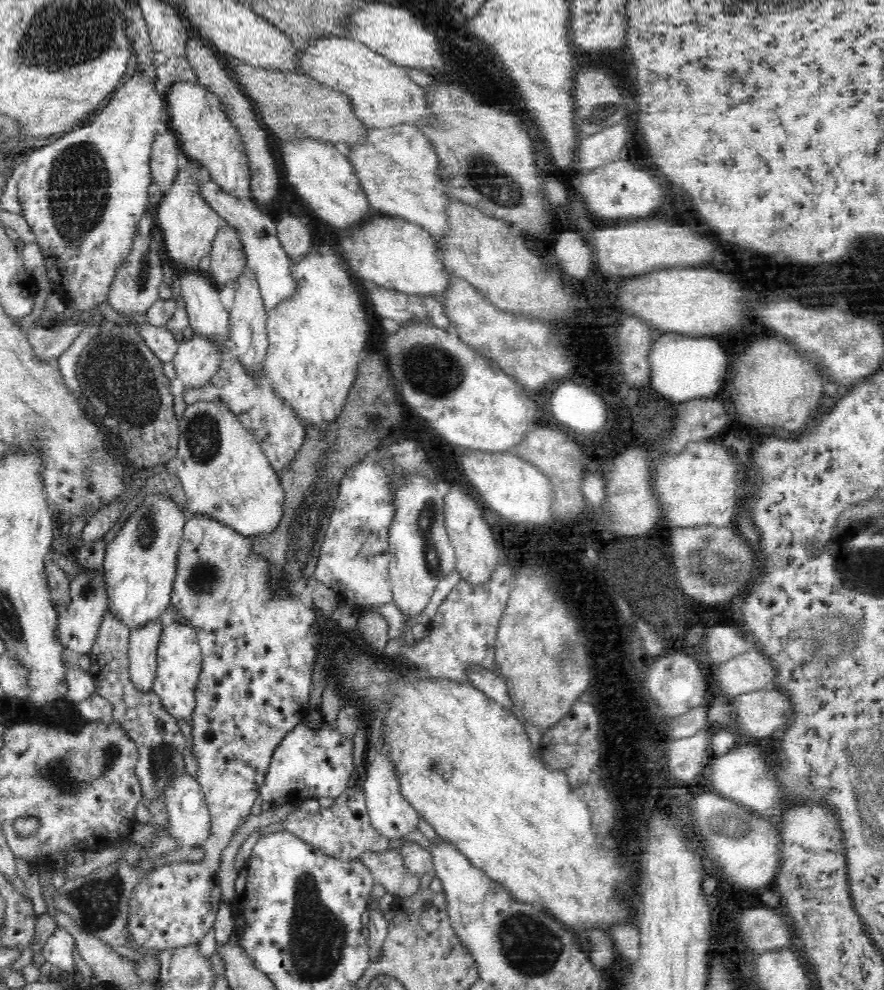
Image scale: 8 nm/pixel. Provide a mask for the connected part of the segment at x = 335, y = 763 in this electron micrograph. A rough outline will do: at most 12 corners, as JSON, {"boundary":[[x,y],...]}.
{"boundary":[[301,722],[259,793],[270,805],[335,799],[353,783],[354,740]]}

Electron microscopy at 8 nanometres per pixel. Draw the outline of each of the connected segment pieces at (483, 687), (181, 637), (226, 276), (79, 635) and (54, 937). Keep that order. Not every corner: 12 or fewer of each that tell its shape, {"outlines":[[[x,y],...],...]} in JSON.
{"outlines":[[[479,667],[469,673],[474,688],[514,713],[504,677]],[[164,627],[152,688],[191,720],[202,664],[194,627]],[[224,222],[205,263],[220,288],[247,266],[240,229]],[[79,570],[55,638],[88,655],[110,611],[106,573]],[[57,926],[41,949],[39,961],[60,974],[74,970],[74,942]]]}

